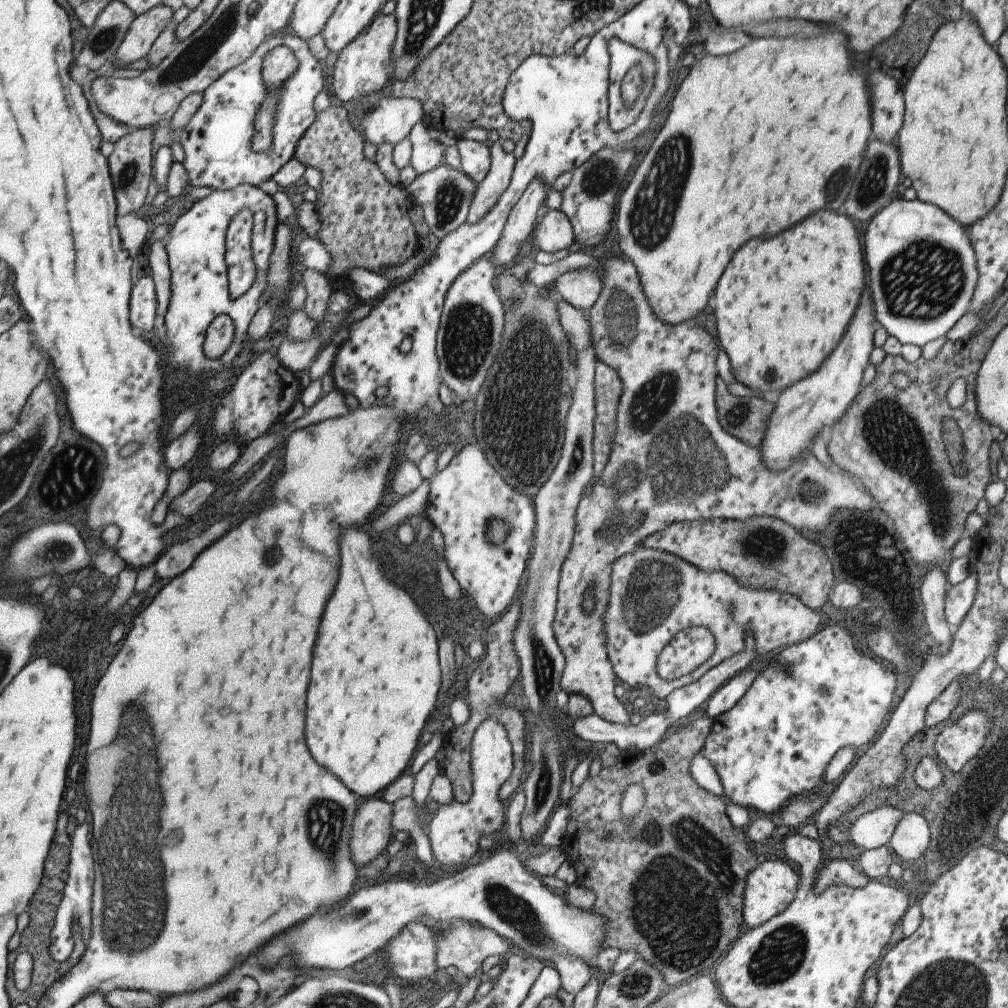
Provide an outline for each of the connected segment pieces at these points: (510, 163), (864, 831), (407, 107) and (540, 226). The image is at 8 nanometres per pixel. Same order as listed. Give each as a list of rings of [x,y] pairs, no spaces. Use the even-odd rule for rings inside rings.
[[[502,142],[489,144],[491,152],[491,166],[486,178],[476,184],[476,192],[472,196],[470,208],[467,216],[468,224],[480,222],[490,208],[494,208],[498,198],[504,194],[515,166],[515,156],[513,152],[506,152],[502,148]]]
[[[883,806],[859,816],[849,832],[851,839],[857,846],[865,850],[886,847],[902,820],[904,812],[894,806]]]
[[[382,98],[378,108],[370,111],[359,128],[366,142],[370,144],[398,144],[409,136],[413,125],[422,113],[422,105],[411,98]]]
[[[552,210],[537,221],[535,232],[529,242],[544,252],[558,252],[564,250],[575,242],[573,225],[562,210]]]

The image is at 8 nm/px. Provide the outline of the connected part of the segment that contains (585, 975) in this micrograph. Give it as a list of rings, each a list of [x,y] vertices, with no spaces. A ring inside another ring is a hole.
[[[568,954],[568,956],[560,956],[560,958],[552,958],[552,962],[554,962],[552,966],[560,974],[561,988],[567,993],[580,992],[592,976],[590,966],[582,958]]]

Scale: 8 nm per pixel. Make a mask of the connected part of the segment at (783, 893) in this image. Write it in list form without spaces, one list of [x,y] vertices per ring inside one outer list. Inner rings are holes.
[[[774,859],[757,864],[757,867],[749,872],[748,878],[746,878],[742,907],[744,922],[752,929],[780,912],[784,912],[794,900],[798,889],[798,880],[801,877],[788,863],[781,860]]]

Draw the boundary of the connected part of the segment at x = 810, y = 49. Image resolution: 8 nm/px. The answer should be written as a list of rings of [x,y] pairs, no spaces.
[[[824,32],[814,38],[798,38],[798,40],[782,40],[782,38],[760,38],[744,46],[742,50],[718,56],[705,55],[704,58],[694,62],[689,74],[672,100],[667,120],[654,144],[650,146],[648,154],[640,162],[640,166],[634,172],[634,178],[630,186],[624,190],[618,202],[618,212],[614,221],[618,230],[619,248],[623,256],[634,262],[634,268],[638,268],[638,276],[644,288],[644,296],[652,308],[652,312],[666,324],[678,326],[681,322],[695,319],[700,310],[706,308],[706,302],[718,284],[722,272],[726,270],[728,262],[732,260],[732,254],[750,238],[770,238],[778,232],[790,228],[794,222],[804,220],[816,210],[830,208],[840,210],[842,204],[848,198],[848,190],[852,188],[852,182],[858,174],[858,166],[862,164],[862,154],[866,152],[866,146],[870,142],[870,94],[868,94],[868,72],[858,60],[852,70],[852,52],[848,48],[848,36],[840,32]]]

